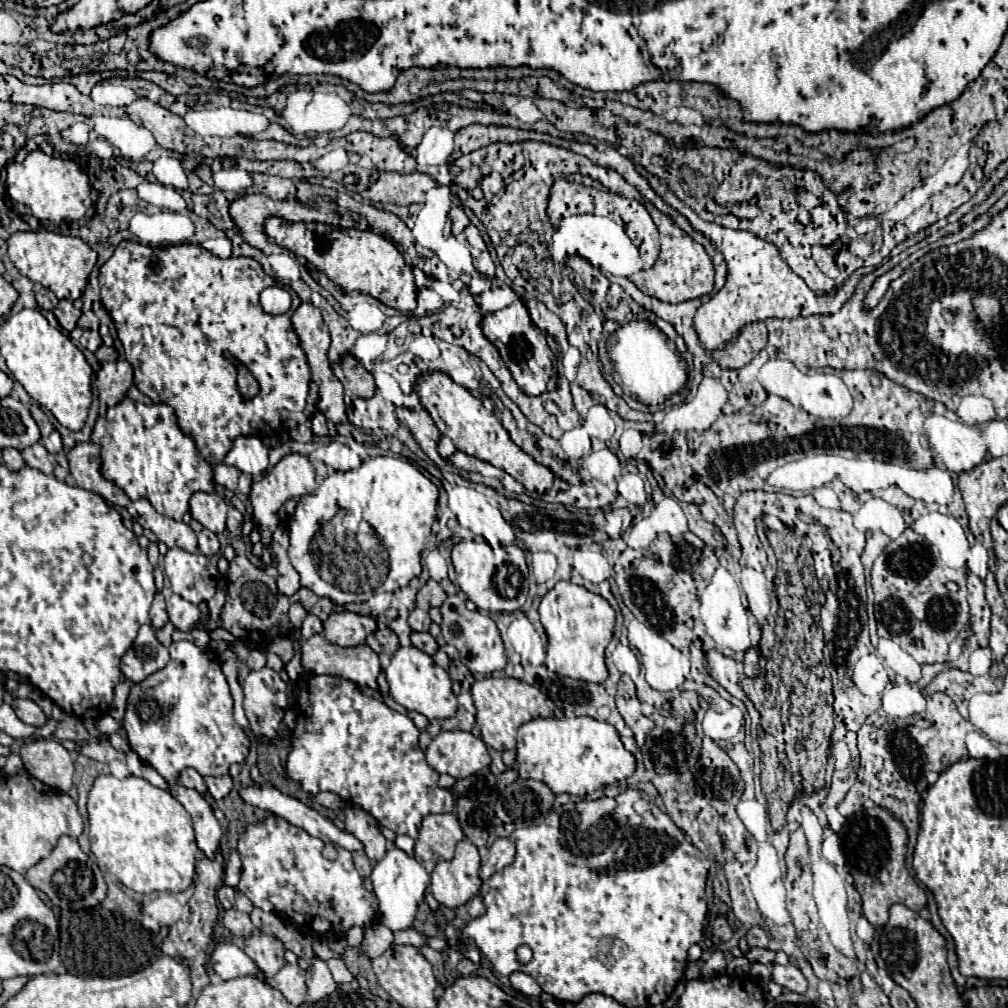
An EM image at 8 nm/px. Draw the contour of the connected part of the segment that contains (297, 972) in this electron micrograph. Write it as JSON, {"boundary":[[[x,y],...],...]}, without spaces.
{"boundary":[[[286,963],[274,975],[272,987],[276,987],[292,1005],[300,1005],[306,999],[306,971],[298,965]]]}

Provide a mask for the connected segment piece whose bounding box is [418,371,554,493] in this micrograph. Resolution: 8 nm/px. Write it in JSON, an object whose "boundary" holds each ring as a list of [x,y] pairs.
{"boundary":[[[442,371],[428,373],[424,377],[424,381],[420,381],[420,385],[418,385],[418,395],[420,395],[420,403],[432,415],[432,419],[434,419],[436,427],[440,429],[440,433],[450,437],[458,451],[464,451],[464,453],[468,453],[476,459],[482,459],[482,461],[506,471],[518,483],[522,483],[526,487],[526,491],[544,493],[552,487],[554,473],[548,467],[536,463],[528,453],[524,453],[510,439],[508,431],[502,427],[498,417],[492,411],[488,411],[482,405],[482,401],[476,399],[466,387],[454,383],[450,379],[450,375],[442,373]]]}

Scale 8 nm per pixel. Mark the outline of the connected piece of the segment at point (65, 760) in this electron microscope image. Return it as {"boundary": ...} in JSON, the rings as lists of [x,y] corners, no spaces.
{"boundary":[[[52,737],[26,741],[20,749],[20,757],[24,761],[24,769],[42,783],[64,793],[74,785],[72,755],[60,741]]]}

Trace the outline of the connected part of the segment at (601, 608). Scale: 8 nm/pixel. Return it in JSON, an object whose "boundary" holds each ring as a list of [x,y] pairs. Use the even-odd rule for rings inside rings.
{"boundary":[[[558,581],[542,597],[538,611],[548,635],[545,662],[548,671],[588,683],[606,681],[608,671],[604,665],[604,649],[614,633],[614,609],[610,607],[610,603],[582,585]]]}

